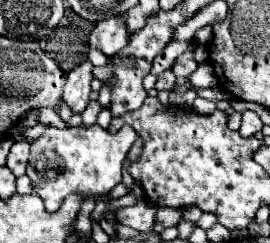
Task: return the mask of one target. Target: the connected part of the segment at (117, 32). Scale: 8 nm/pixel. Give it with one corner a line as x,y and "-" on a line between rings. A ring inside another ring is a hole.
112,16
94,26
94,30
88,36
88,44
90,44
90,48
96,48
96,50
104,52
108,58
112,58
116,52
120,52
126,46
128,38
130,38
130,34
126,32
124,18

